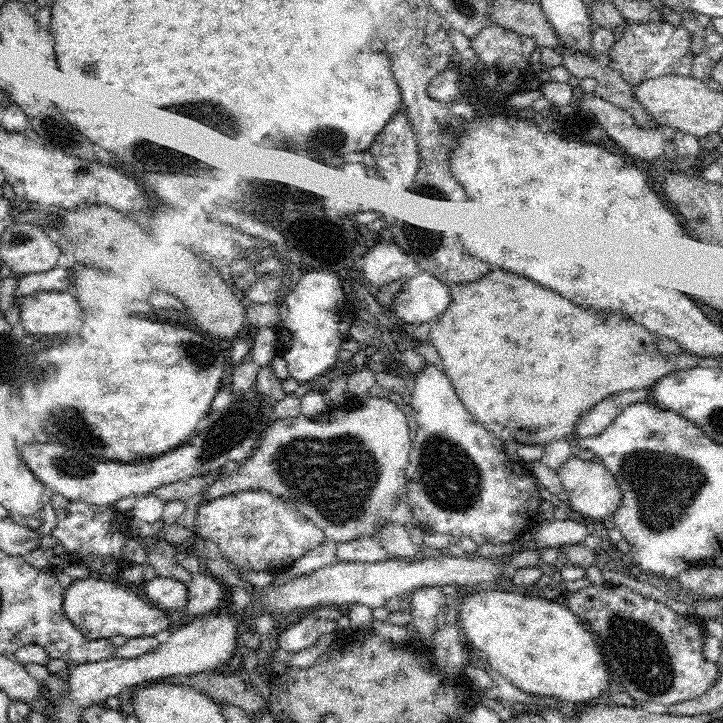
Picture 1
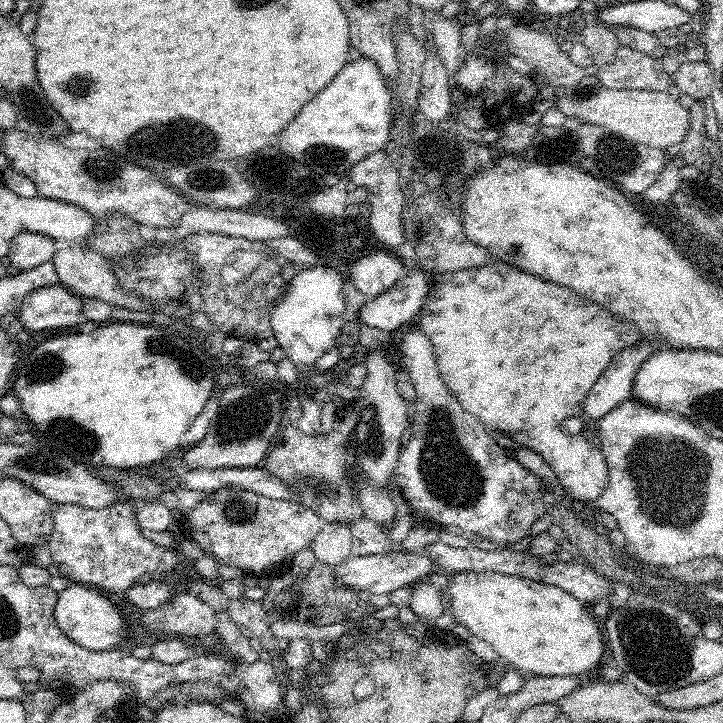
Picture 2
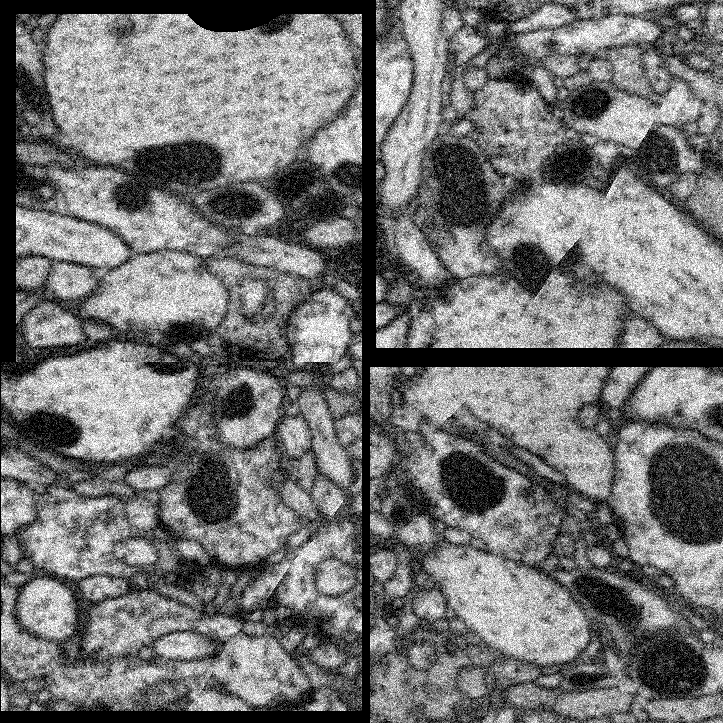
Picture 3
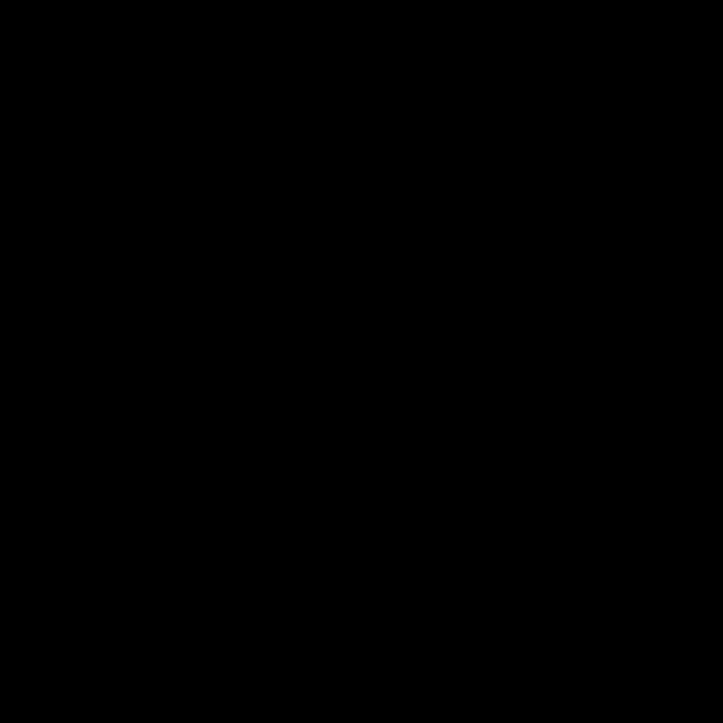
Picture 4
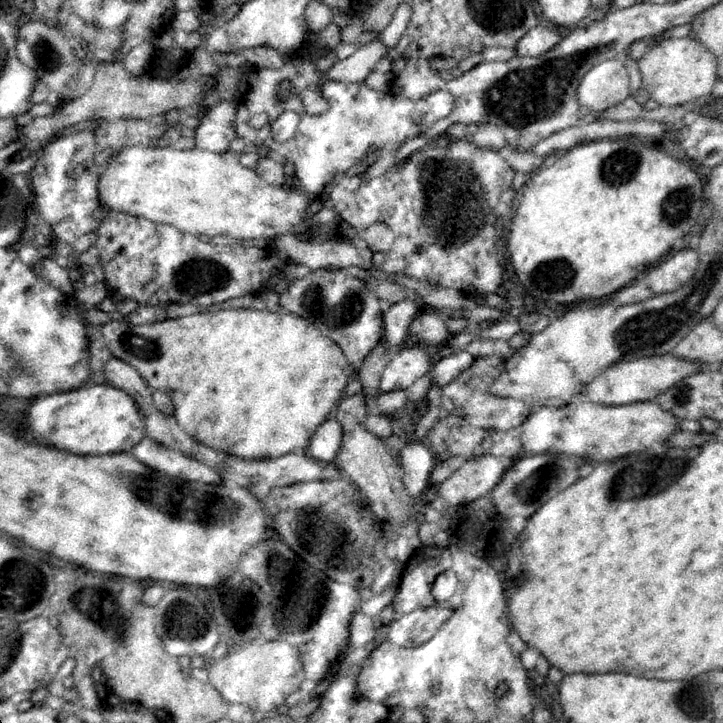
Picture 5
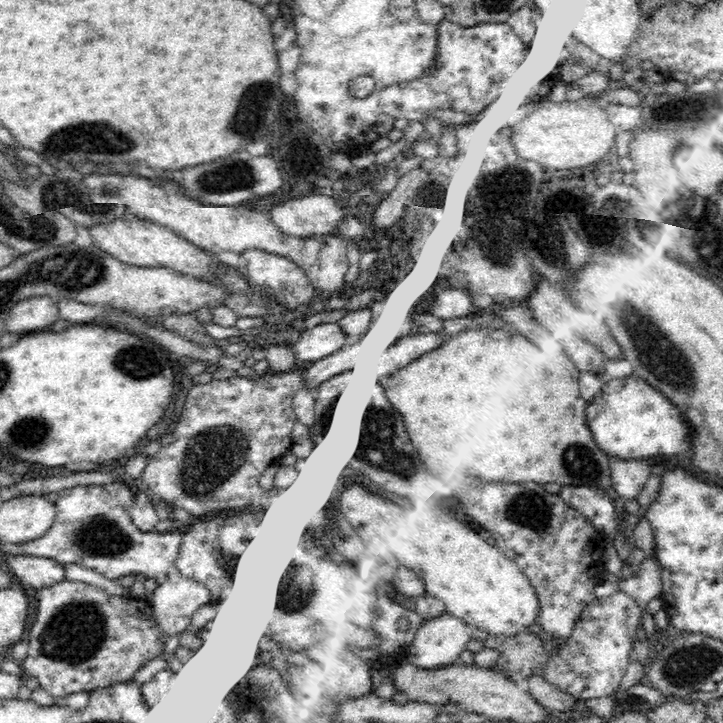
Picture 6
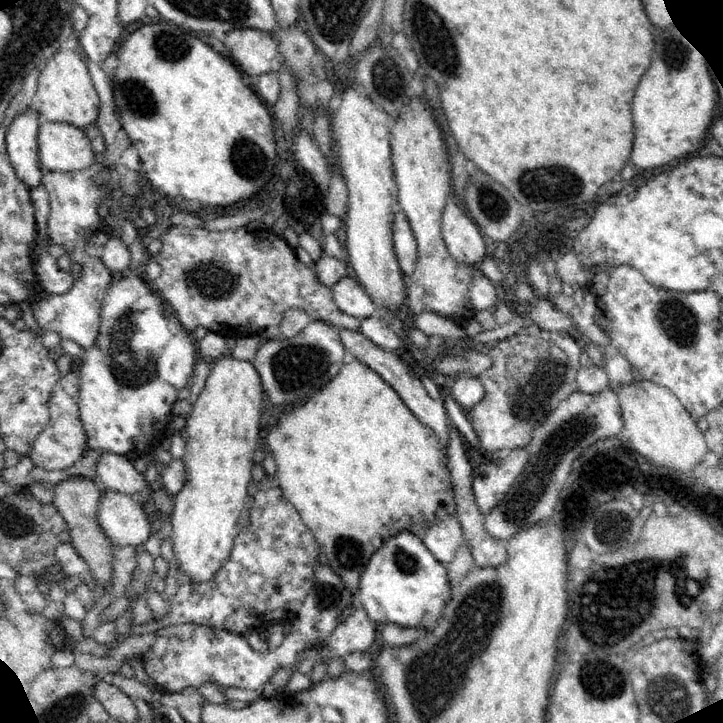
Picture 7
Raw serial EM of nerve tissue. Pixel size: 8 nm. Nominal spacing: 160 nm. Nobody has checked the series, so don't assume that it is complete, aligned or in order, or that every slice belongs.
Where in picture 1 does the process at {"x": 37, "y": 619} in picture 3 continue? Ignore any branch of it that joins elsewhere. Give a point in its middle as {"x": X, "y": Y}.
{"x": 101, "y": 610}

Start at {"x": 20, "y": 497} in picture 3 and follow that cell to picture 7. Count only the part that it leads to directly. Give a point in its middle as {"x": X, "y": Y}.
{"x": 62, "y": 147}

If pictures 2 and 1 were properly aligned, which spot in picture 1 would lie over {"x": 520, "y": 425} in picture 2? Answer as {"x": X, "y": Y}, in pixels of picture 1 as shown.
{"x": 518, "y": 440}

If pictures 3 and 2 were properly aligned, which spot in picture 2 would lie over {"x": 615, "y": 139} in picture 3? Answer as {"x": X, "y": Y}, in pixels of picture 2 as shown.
{"x": 604, "y": 131}

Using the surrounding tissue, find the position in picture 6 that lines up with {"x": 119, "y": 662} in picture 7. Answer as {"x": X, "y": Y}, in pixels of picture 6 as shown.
{"x": 561, "y": 719}

